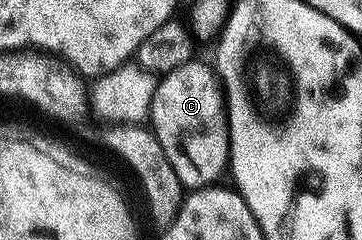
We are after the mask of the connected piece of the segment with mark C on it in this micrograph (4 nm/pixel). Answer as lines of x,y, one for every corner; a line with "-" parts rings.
190,58
185,64
180,64
166,76
156,81
151,106
149,107
148,123
156,136
159,146
163,146
163,154
167,154
167,162
175,170
186,189
196,190
212,185
226,171
229,162
229,132
225,118
225,101
223,89
217,79
217,73
212,67
200,64
197,58

